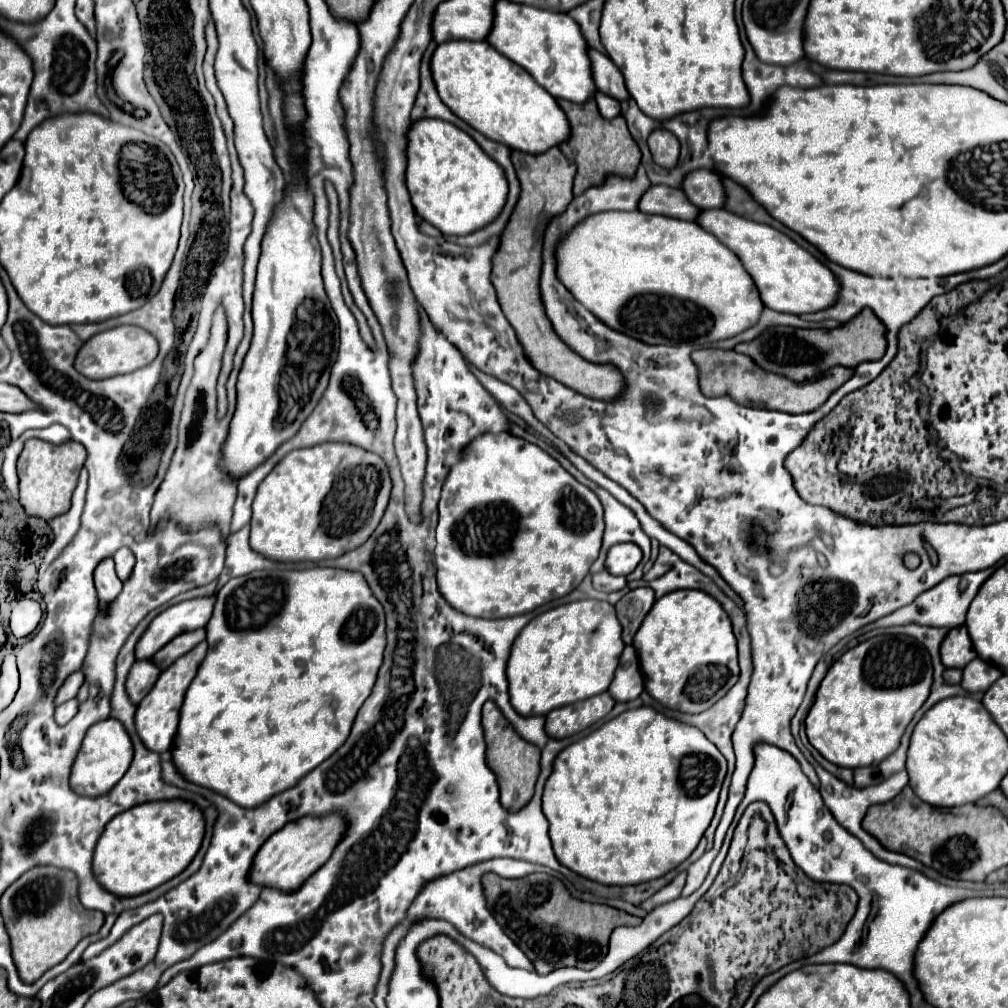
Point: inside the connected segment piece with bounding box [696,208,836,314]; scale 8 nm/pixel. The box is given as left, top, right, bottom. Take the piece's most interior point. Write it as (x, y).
(789, 279)

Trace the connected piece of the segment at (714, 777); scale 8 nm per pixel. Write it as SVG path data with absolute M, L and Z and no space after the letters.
M650 706L626 710L556 756L542 796L554 854L572 872L606 886L660 878L680 866L698 846L714 816L724 776L726 758L698 728L666 718Z

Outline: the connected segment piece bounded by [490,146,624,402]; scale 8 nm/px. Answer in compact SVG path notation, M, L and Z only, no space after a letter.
M556 146L538 156L512 150L512 162L516 168L516 176L520 180L520 196L506 228L500 234L500 242L506 242L510 250L506 256L500 256L496 250L492 258L492 276L490 276L500 308L504 316L508 318L508 322L512 324L512 328L516 330L528 360L538 372L590 398L600 398L604 402L614 400L618 392L624 390L624 378L618 374L614 366L588 364L588 360L568 350L568 346L558 338L550 320L546 318L546 312L538 294L540 292L538 280L540 280L540 268L542 268L542 232L548 220L564 212L566 206L570 204L576 164L570 162Z

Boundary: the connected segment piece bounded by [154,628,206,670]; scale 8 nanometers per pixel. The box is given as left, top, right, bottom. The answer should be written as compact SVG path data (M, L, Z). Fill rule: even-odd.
M198 628L192 632L184 632L180 636L176 636L174 640L170 640L162 650L158 650L154 654L156 664L160 664L160 668L168 668L176 658L184 656L186 652L190 652L198 642L202 642L206 638L206 628Z

